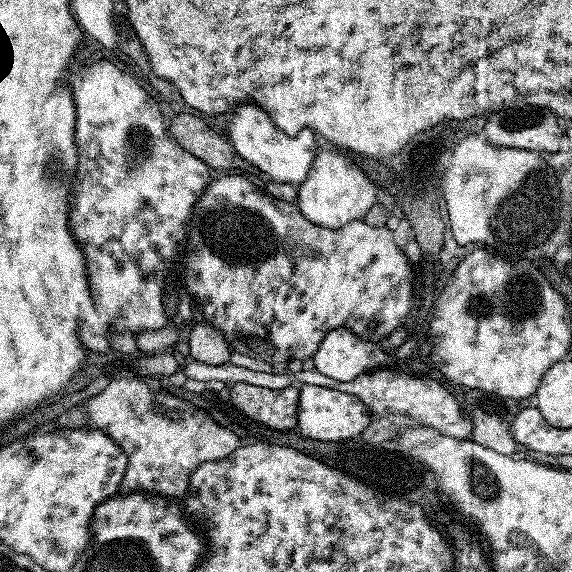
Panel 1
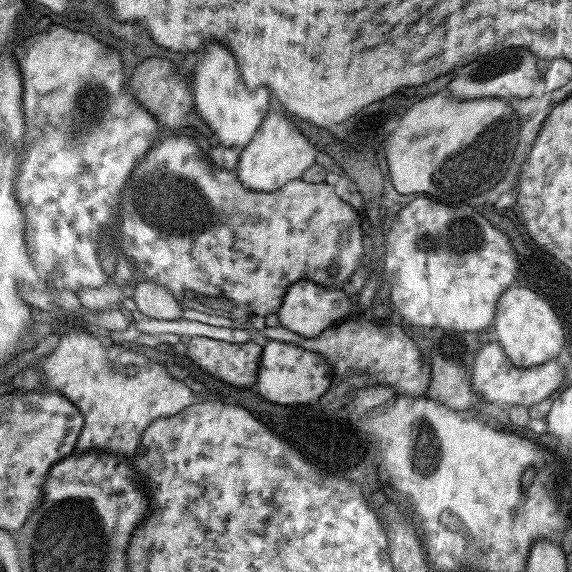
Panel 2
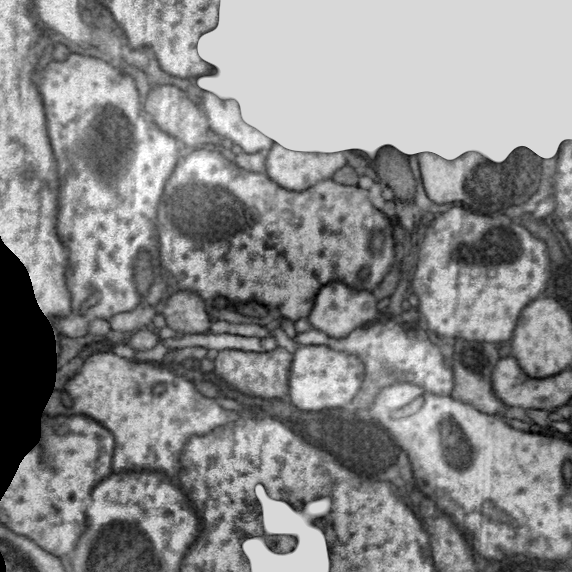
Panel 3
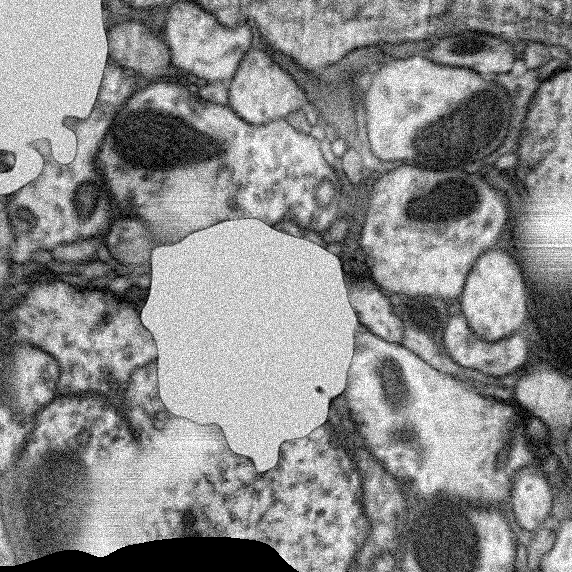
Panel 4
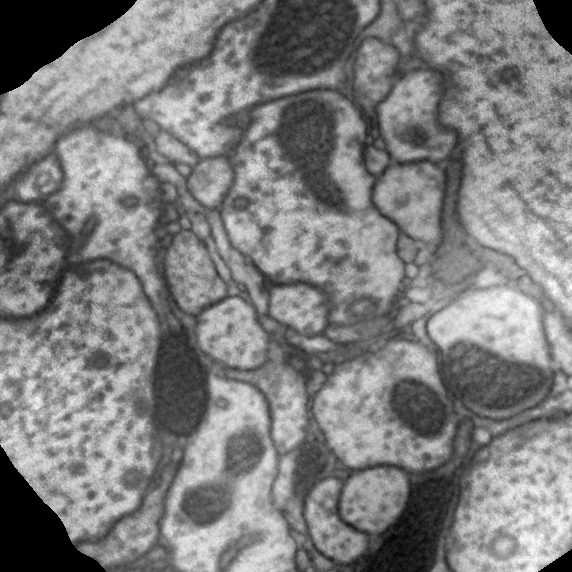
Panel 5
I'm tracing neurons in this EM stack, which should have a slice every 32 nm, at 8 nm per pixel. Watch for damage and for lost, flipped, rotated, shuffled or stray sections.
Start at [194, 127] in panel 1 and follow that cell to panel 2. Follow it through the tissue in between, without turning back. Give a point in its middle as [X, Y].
[157, 85]

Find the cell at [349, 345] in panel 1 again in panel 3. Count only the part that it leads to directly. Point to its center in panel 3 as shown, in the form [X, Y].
[338, 311]

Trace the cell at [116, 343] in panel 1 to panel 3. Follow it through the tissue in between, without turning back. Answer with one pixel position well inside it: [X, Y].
[99, 328]

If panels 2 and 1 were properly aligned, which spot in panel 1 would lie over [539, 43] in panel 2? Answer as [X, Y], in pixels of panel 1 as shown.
[557, 103]

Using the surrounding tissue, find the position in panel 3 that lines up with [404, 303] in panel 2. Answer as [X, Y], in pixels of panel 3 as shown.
[432, 311]

